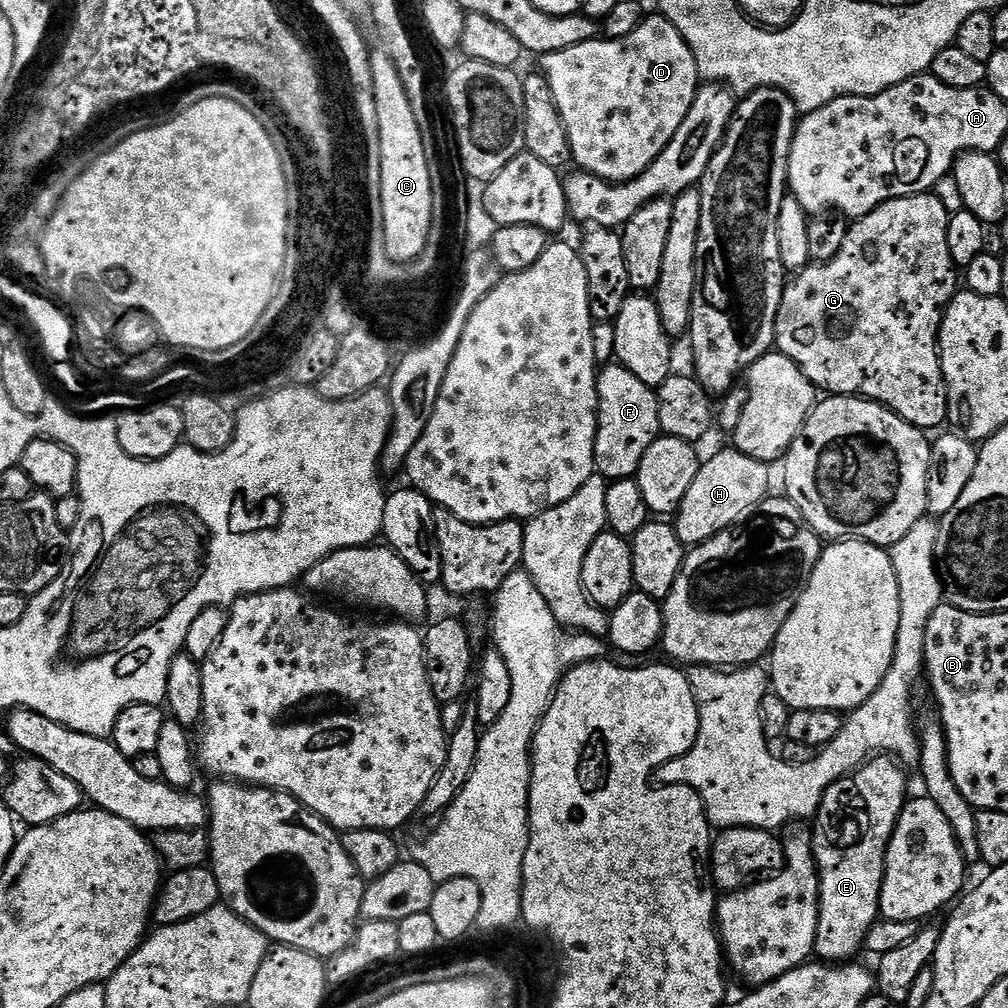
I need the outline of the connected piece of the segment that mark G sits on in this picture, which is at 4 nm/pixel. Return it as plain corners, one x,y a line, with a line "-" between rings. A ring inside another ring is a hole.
920,192
917,196
894,198
878,206
870,214
859,217
849,227
846,242
842,242
842,250
838,250
833,260
829,260
827,264
813,263
803,272
791,277
778,310
775,347
799,366
802,374
806,374
811,384
815,384
817,389
825,393
874,400
889,408
891,412
897,412
903,420
910,422
915,428
931,430
938,427
940,423
943,425
948,418
948,387
940,365
940,323
944,321
945,308
958,291
956,285
958,269
950,258
950,246
946,243
949,215
946,206
942,206
940,199
932,192

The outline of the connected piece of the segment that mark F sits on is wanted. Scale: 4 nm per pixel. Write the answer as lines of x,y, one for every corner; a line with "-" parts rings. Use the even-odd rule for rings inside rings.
619,362
599,369
596,377
598,410
596,411
596,472
605,480
627,480
635,477
642,466
642,454
661,435
656,393
646,382
634,378

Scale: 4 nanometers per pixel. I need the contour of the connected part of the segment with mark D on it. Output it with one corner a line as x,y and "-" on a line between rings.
659,14
649,15
640,23
638,30
626,34
626,38
587,40
581,44
570,46
566,50
543,53
539,60
539,71
546,78
546,82
550,82
550,90
554,90
554,102
558,106
560,117
566,126
566,134
570,138
570,150
572,151
575,167
588,172
591,176
597,176
613,184
625,184
628,180
638,178
656,161
658,154
662,154
662,150
666,150
670,138
674,138
674,134
678,134
678,126
682,126
682,122
686,122
686,114
690,114
690,106
694,106
694,98
702,87
696,59
690,50
690,46
686,46
680,31
665,16

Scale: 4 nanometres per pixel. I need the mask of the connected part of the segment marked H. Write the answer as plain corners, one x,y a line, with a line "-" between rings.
735,450
716,452
709,460
707,457
674,516
674,527
680,541
686,546
705,544
711,536
717,536
722,530
743,521
769,495
772,476
768,468
765,461

